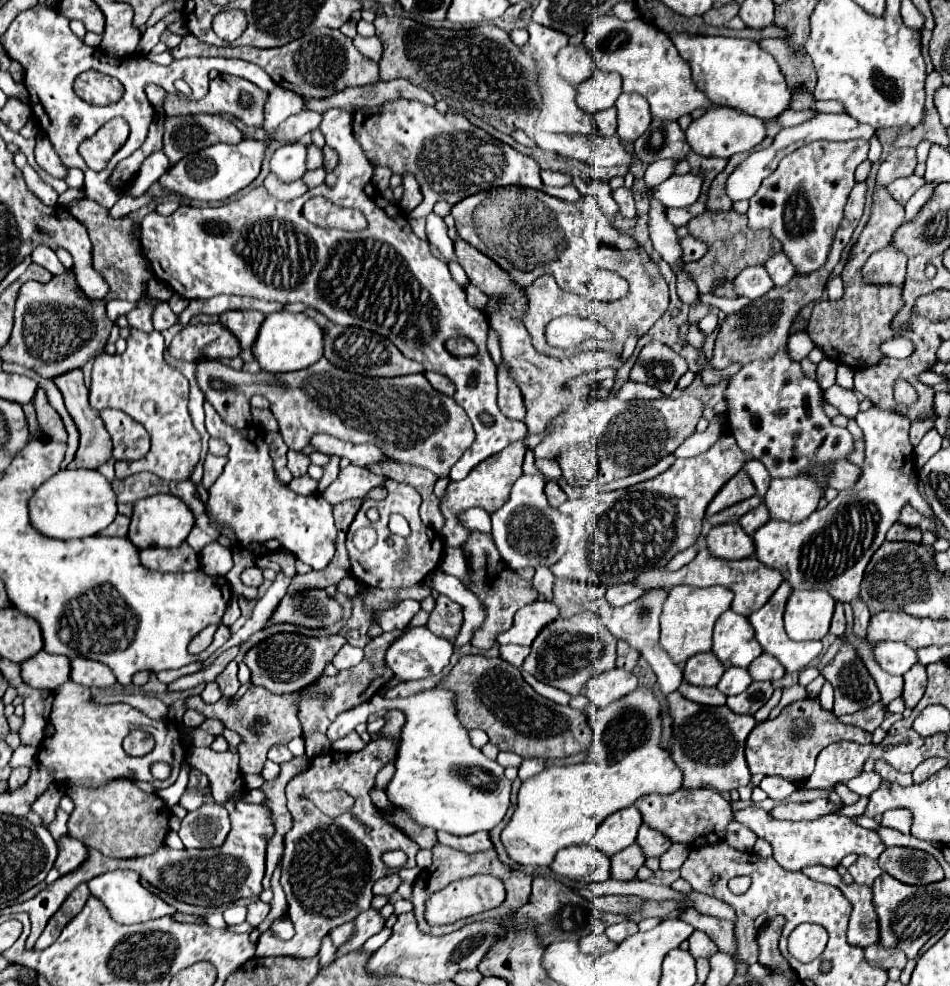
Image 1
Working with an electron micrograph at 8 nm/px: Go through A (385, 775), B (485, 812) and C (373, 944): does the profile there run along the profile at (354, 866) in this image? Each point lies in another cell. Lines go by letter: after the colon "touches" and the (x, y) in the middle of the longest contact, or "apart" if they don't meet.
A: touches (378, 771)
B: touches (397, 750)
C: apart

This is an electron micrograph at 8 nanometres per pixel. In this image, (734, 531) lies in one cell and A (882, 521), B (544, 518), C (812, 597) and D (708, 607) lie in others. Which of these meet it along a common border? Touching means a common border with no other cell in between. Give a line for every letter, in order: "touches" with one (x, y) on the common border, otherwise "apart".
A: touches (753, 544)
B: apart
C: apart
D: apart

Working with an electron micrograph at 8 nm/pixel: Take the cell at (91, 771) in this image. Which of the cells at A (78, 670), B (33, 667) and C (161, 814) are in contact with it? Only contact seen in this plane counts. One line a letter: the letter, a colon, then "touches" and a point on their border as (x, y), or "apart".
A: touches (81, 684)
B: touches (61, 684)
C: touches (118, 778)

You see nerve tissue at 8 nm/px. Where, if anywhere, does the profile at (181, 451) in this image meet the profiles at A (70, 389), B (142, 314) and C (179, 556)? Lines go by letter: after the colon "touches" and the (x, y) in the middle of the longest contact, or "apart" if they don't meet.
A: touches (90, 404)
B: touches (143, 330)
C: apart

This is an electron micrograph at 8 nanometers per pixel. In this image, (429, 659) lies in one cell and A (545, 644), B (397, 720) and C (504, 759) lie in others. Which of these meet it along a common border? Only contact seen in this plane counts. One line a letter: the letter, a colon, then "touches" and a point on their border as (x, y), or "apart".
A: apart
B: apart
C: apart

